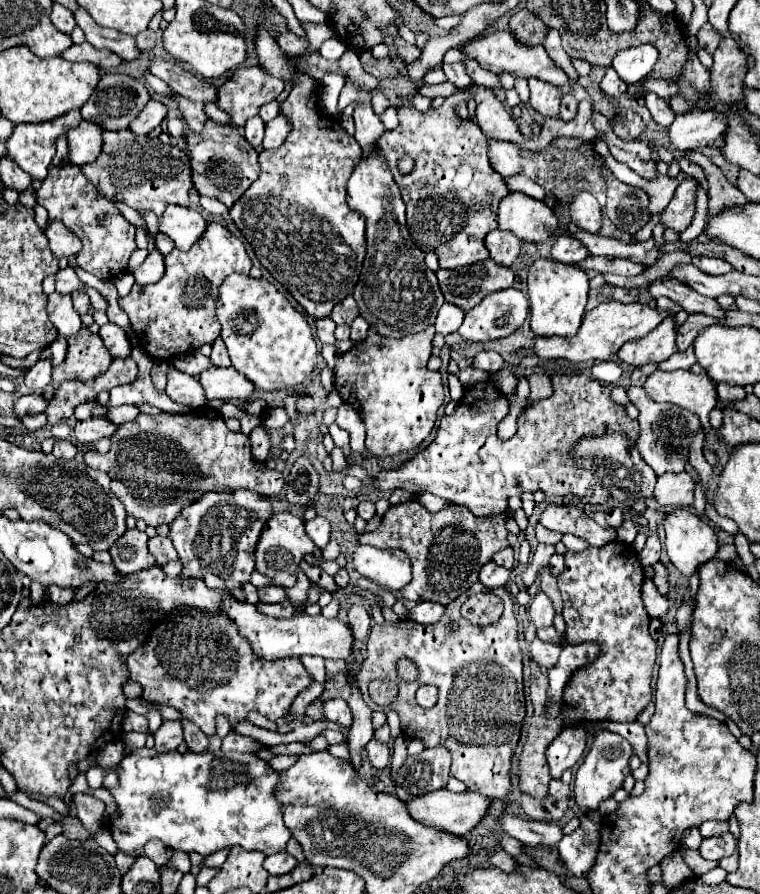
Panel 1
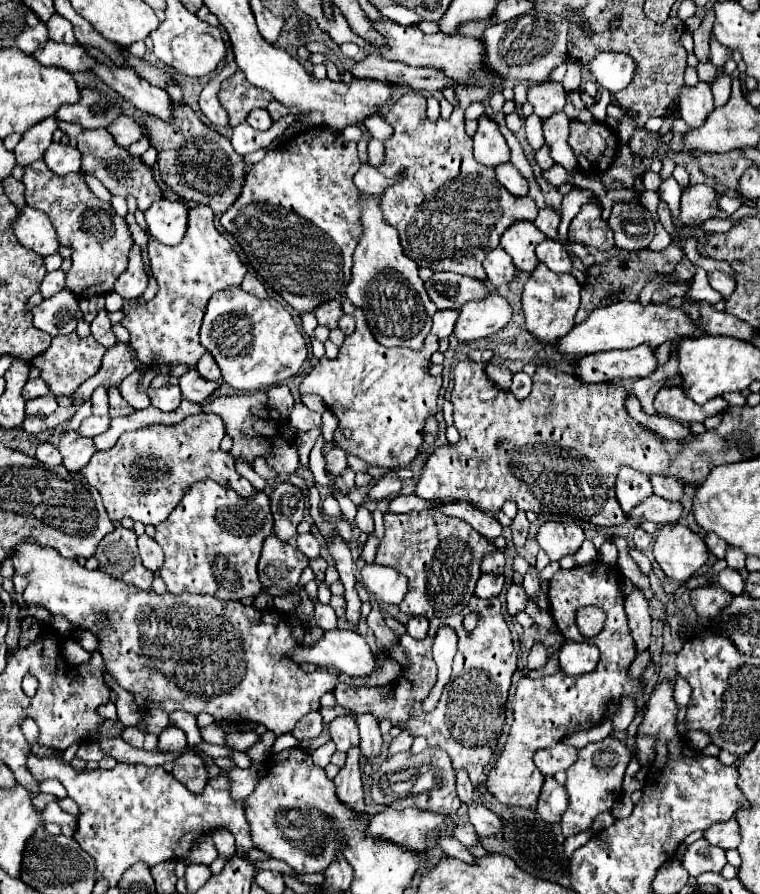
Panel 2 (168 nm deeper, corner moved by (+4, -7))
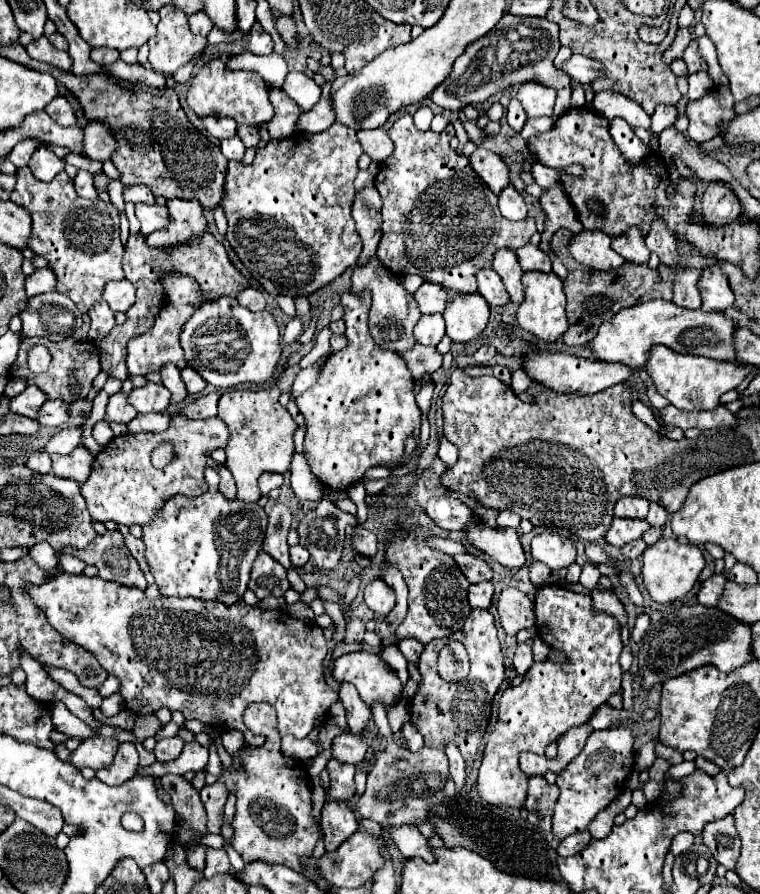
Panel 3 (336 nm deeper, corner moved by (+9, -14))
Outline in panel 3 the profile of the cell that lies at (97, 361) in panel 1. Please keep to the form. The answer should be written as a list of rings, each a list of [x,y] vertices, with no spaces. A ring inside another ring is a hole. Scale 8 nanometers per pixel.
[[[27,338],[21,348],[19,348],[19,356],[17,360],[13,362],[9,374],[13,378],[27,378],[29,384],[35,384],[39,386],[47,398],[57,398],[57,400],[63,400],[63,402],[75,402],[75,400],[83,400],[87,396],[87,392],[91,390],[91,382],[95,380],[95,376],[101,372],[101,366],[99,366],[99,350],[95,344],[83,340],[83,342],[77,342],[75,338],[65,338],[61,342],[51,342],[47,338]],[[37,344],[43,344],[47,346],[49,354],[51,354],[51,366],[43,372],[43,374],[33,374],[27,366],[27,352],[37,346]]]

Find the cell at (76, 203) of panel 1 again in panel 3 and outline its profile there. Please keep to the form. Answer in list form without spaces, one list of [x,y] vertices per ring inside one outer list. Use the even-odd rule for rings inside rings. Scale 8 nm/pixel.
[[[29,168],[17,170],[17,186],[11,200],[23,206],[33,220],[33,236],[29,248],[47,258],[57,276],[57,292],[69,296],[81,314],[87,314],[103,296],[109,280],[123,280],[123,244],[119,240],[119,214],[111,202],[85,200],[75,188],[73,180],[61,172],[51,182],[41,182]]]

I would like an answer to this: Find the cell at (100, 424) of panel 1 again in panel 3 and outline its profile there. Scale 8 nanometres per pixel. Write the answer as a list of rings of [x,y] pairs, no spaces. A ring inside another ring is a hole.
[[[85,446],[75,448],[75,452],[71,452],[67,456],[55,454],[51,458],[53,458],[53,474],[59,478],[71,478],[71,480],[83,482],[83,480],[87,480],[89,472],[91,472],[93,454]]]

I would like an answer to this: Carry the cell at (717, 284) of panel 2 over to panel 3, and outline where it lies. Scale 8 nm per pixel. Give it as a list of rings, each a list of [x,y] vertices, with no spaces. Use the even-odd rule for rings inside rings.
[[[717,264],[707,266],[699,278],[699,292],[703,298],[703,312],[719,312],[733,304],[733,292],[725,274]]]

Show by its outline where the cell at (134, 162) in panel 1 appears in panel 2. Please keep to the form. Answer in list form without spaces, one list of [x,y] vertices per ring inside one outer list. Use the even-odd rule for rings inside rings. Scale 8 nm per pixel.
[[[56,117],[58,121],[58,129],[62,129],[68,137],[76,137],[78,141],[78,151],[82,153],[82,171],[90,173],[110,191],[122,197],[134,197],[138,201],[138,209],[146,211],[154,201],[162,199],[162,189],[158,187],[158,183],[154,181],[152,171],[138,159],[138,157],[130,157],[126,149],[118,147],[112,137],[108,135],[106,129],[84,129],[80,125],[72,125],[72,123],[64,123]]]

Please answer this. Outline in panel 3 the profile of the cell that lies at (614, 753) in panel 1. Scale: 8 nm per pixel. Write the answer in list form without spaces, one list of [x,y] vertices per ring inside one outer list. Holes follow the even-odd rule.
[[[627,726],[593,732],[575,760],[557,776],[559,800],[553,816],[553,836],[563,840],[575,832],[585,832],[595,816],[605,810],[623,790],[625,778],[633,770],[633,734]]]

